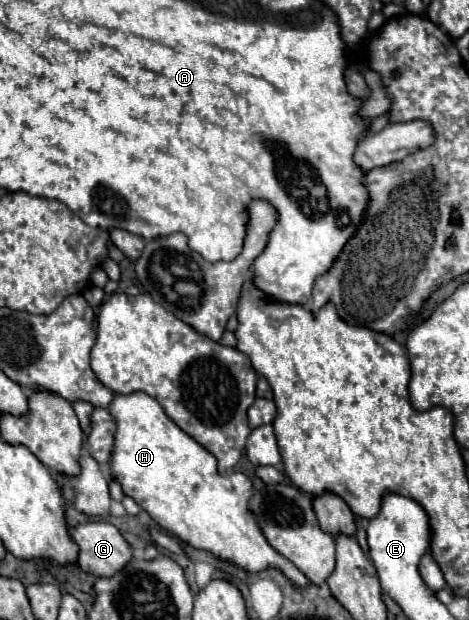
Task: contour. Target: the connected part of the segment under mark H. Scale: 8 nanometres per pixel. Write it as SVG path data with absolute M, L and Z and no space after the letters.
M146 393L132 395L114 395L114 401L108 409L116 419L116 441L112 455L112 477L122 485L124 493L130 495L148 515L170 535L178 537L182 543L188 543L194 549L204 549L216 555L220 561L232 563L246 573L260 573L266 569L278 569L284 577L296 587L308 587L308 579L300 573L290 561L286 561L278 551L270 547L266 537L262 537L262 529L258 529L258 521L254 521L254 513L250 513L250 497L254 495L252 481L240 473L218 473L216 457L202 449L188 433L184 433L170 417L166 417L164 409Z

